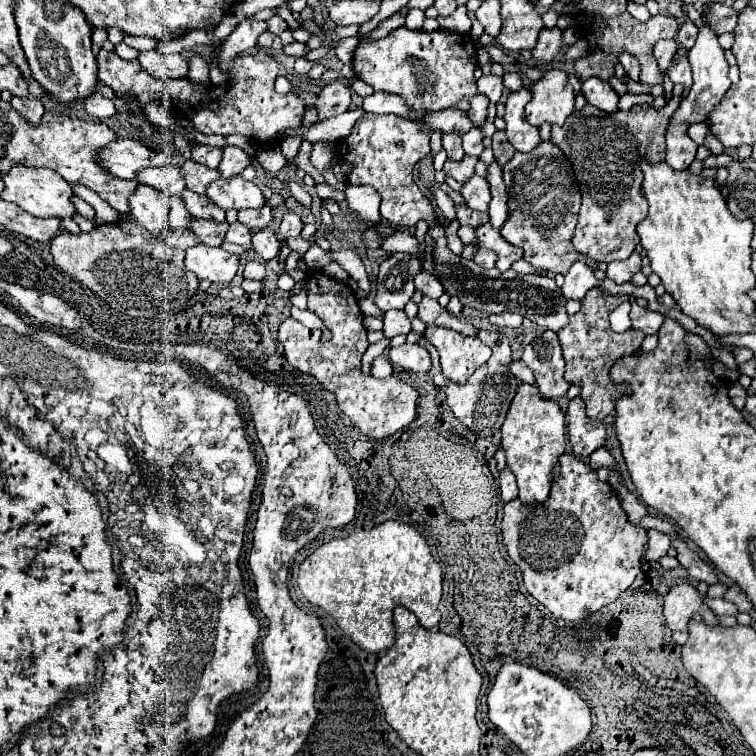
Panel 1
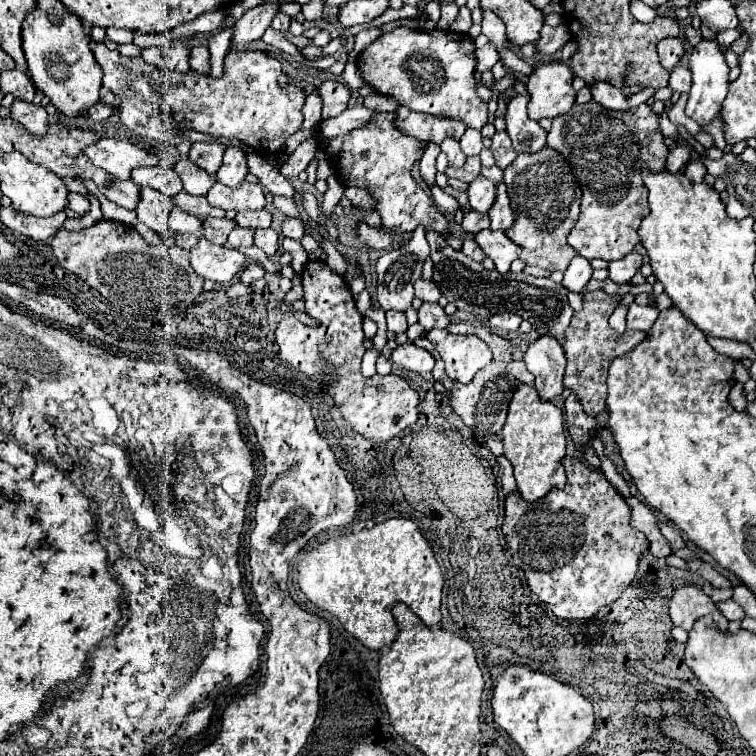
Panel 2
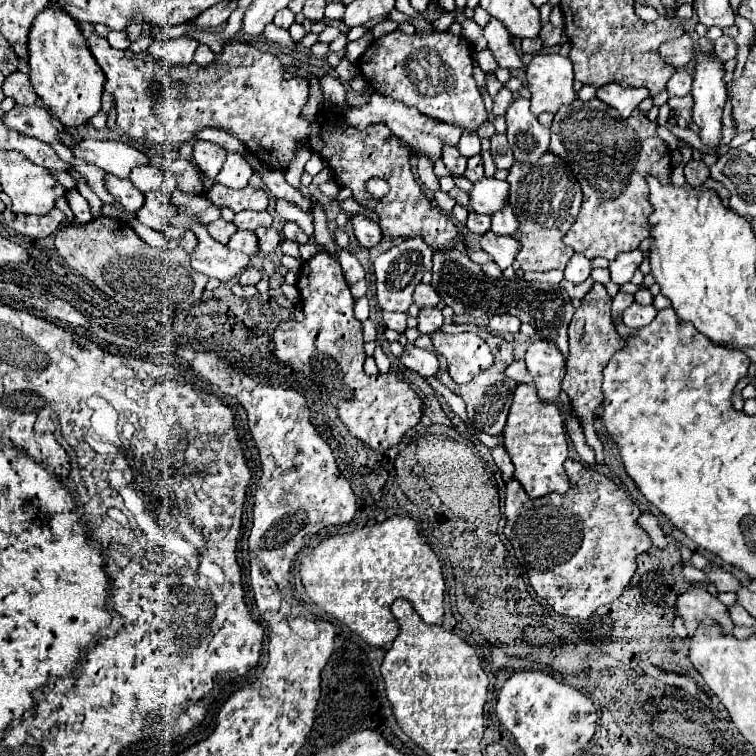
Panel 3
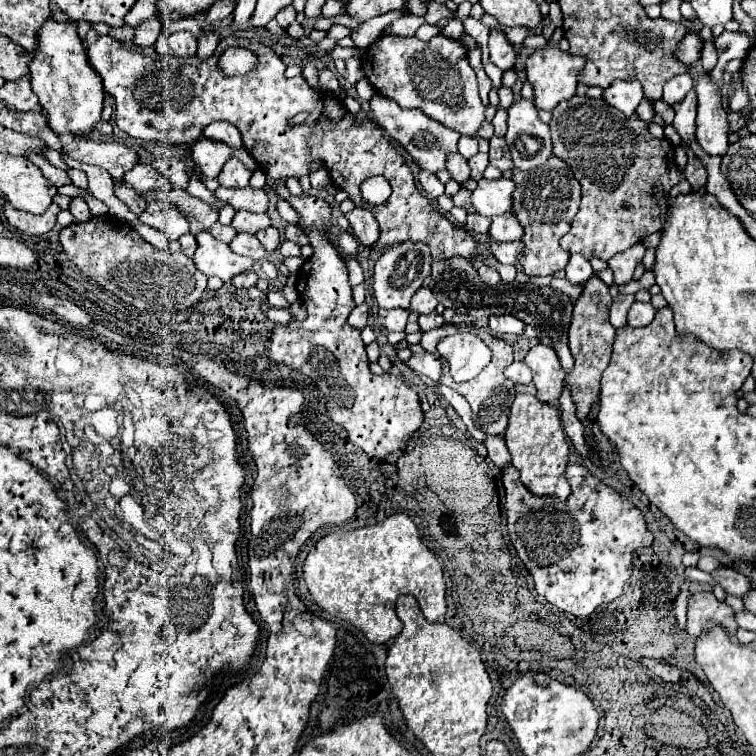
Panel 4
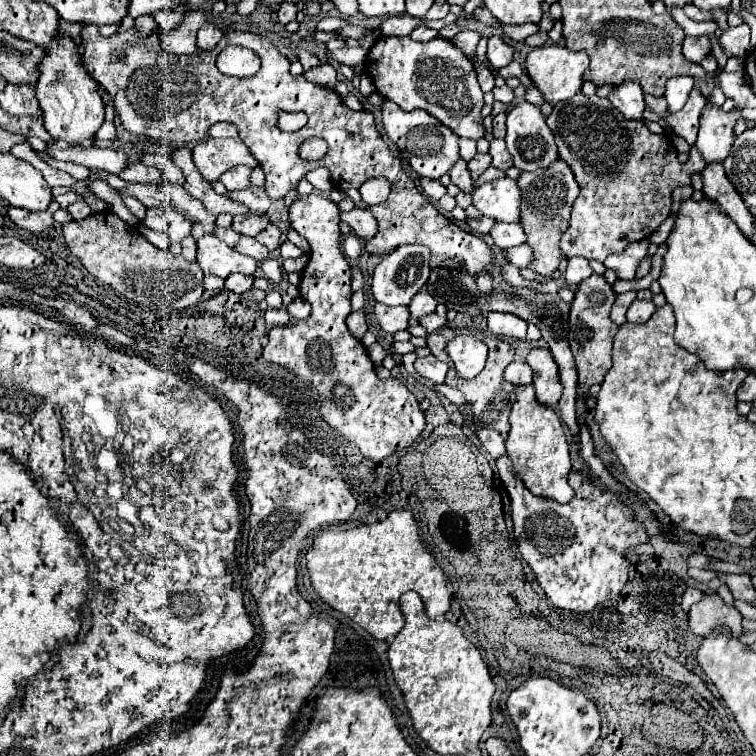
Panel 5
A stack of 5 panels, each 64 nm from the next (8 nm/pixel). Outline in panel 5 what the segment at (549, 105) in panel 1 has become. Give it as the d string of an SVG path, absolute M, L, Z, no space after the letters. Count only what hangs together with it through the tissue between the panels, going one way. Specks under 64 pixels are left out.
M548 44L534 48L526 58L526 72L534 86L542 92L544 102L556 106L562 100L572 98L580 86L582 86L582 74L588 68L588 54L586 52L568 52L568 48L562 48L558 44Z

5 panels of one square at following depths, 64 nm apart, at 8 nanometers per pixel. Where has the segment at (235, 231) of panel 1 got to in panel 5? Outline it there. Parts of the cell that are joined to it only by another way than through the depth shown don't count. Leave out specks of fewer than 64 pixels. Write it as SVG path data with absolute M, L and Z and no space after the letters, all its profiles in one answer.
M242 236L242 238L236 242L234 250L240 252L240 254L244 254L244 256L252 256L252 258L258 260L258 262L264 262L264 260L268 258L268 248L262 246L256 238L250 238L250 236Z

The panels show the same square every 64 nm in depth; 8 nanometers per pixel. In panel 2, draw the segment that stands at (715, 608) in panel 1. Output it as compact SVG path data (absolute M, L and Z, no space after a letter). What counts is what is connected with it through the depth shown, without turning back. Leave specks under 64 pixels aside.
M726 600L726 602L718 602L716 604L718 610L728 618L728 620L742 620L744 612L740 610L740 606L734 600Z

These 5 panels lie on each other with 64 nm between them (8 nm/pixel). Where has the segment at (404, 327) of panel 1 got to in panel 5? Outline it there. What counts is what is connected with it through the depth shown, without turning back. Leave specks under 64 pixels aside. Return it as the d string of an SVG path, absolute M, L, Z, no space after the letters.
M376 304L374 314L376 314L380 328L388 334L394 334L398 330L406 330L408 318L410 318L408 308L404 308L404 306L392 306L390 308L390 306L384 306L384 304Z

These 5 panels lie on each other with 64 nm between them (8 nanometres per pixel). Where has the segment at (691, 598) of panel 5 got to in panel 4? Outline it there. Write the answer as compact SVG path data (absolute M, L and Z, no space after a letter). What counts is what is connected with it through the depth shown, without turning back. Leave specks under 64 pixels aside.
M682 590L675 600L675 617L676 624L680 629L685 629L686 627L686 612L688 598L692 595L690 591Z

